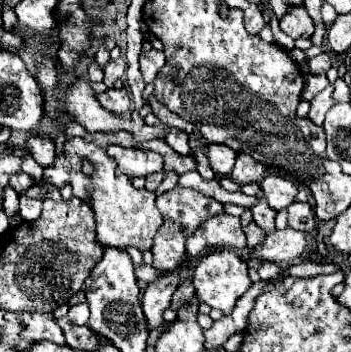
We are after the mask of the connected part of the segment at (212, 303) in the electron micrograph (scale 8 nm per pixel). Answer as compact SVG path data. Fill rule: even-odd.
M221 247L205 257L201 257L193 269L193 285L199 293L199 301L207 303L213 309L223 311L223 315L231 313L237 299L251 287L251 279L247 275L247 263L229 247Z

